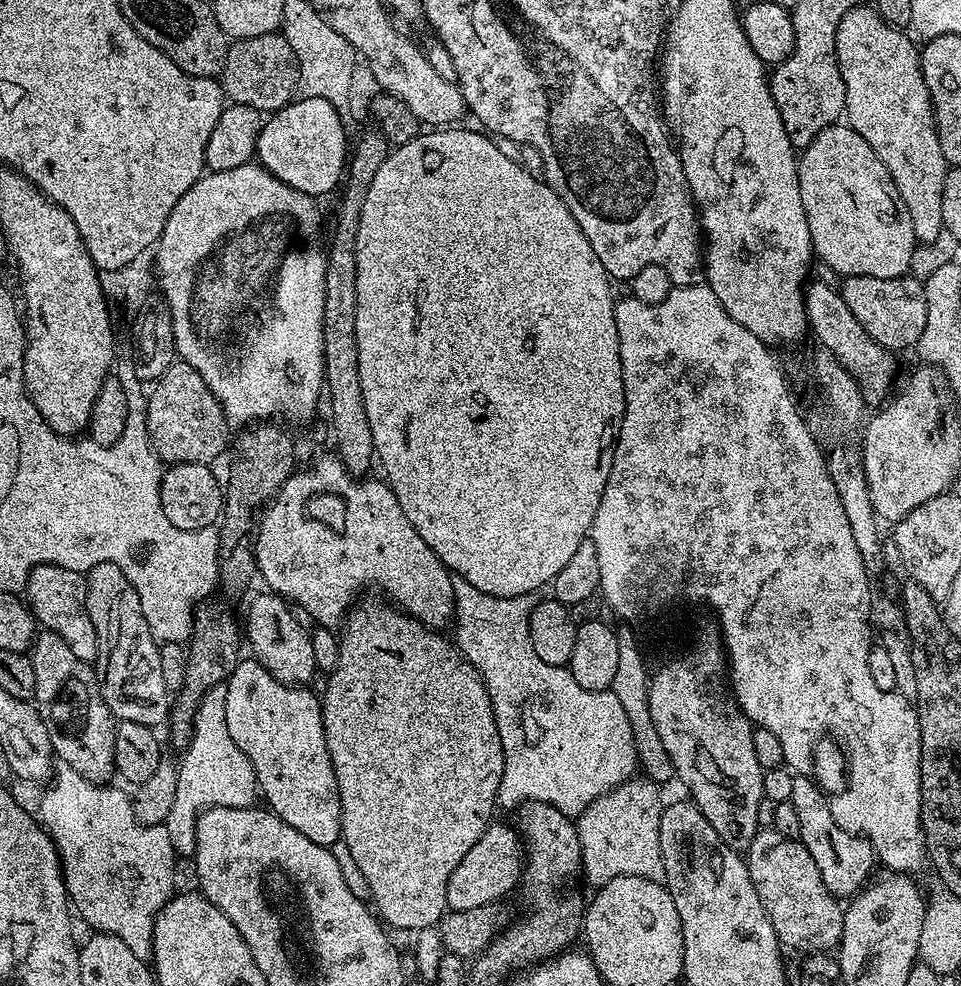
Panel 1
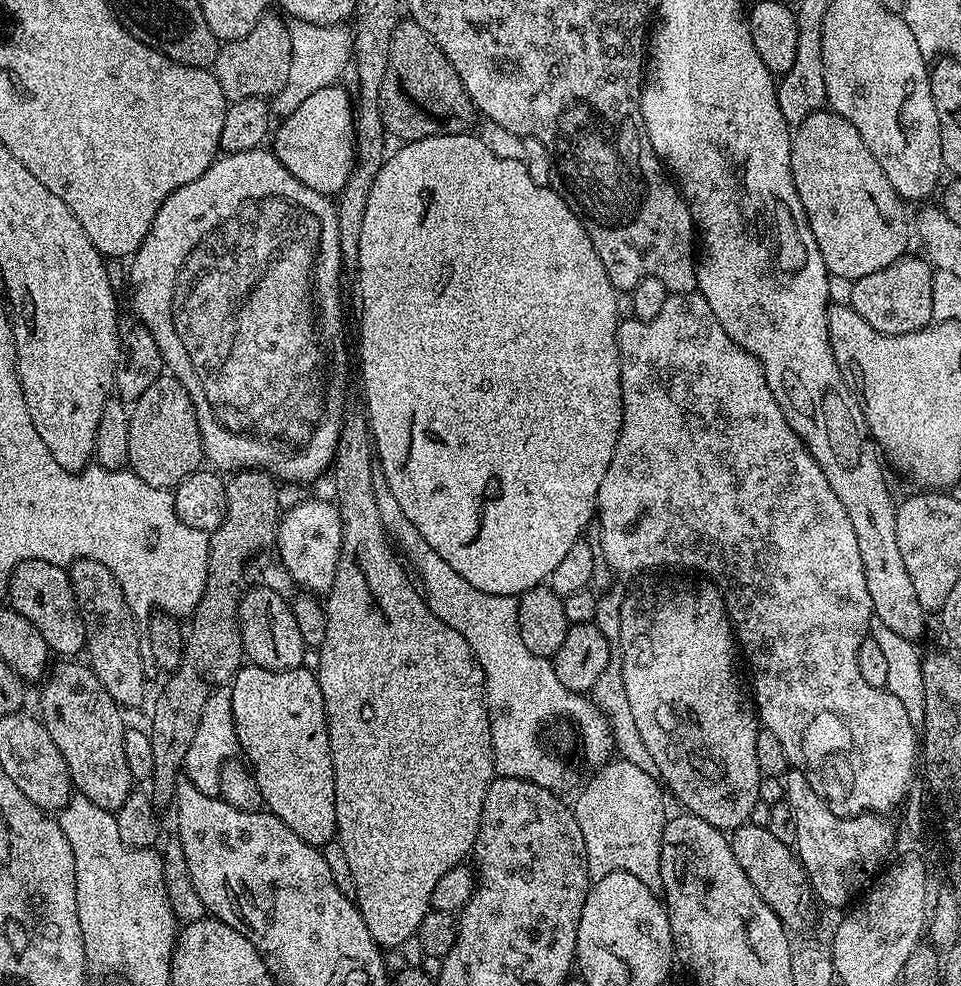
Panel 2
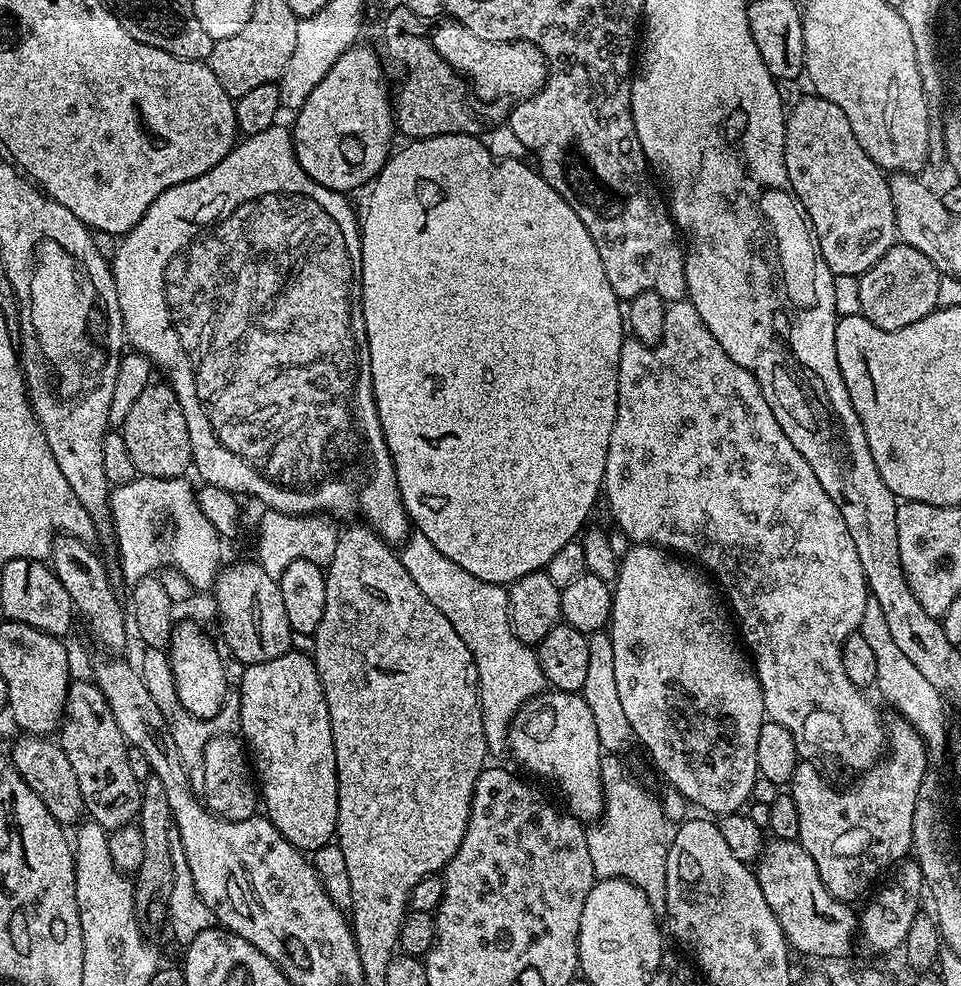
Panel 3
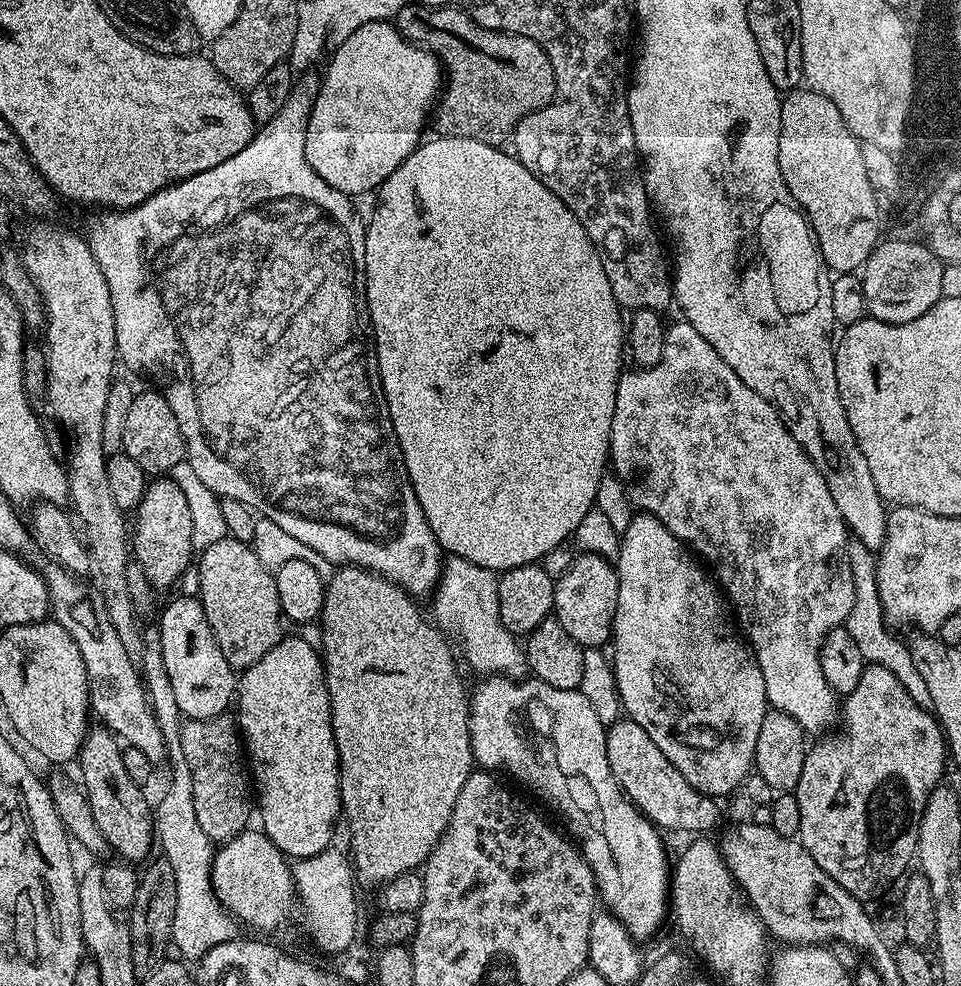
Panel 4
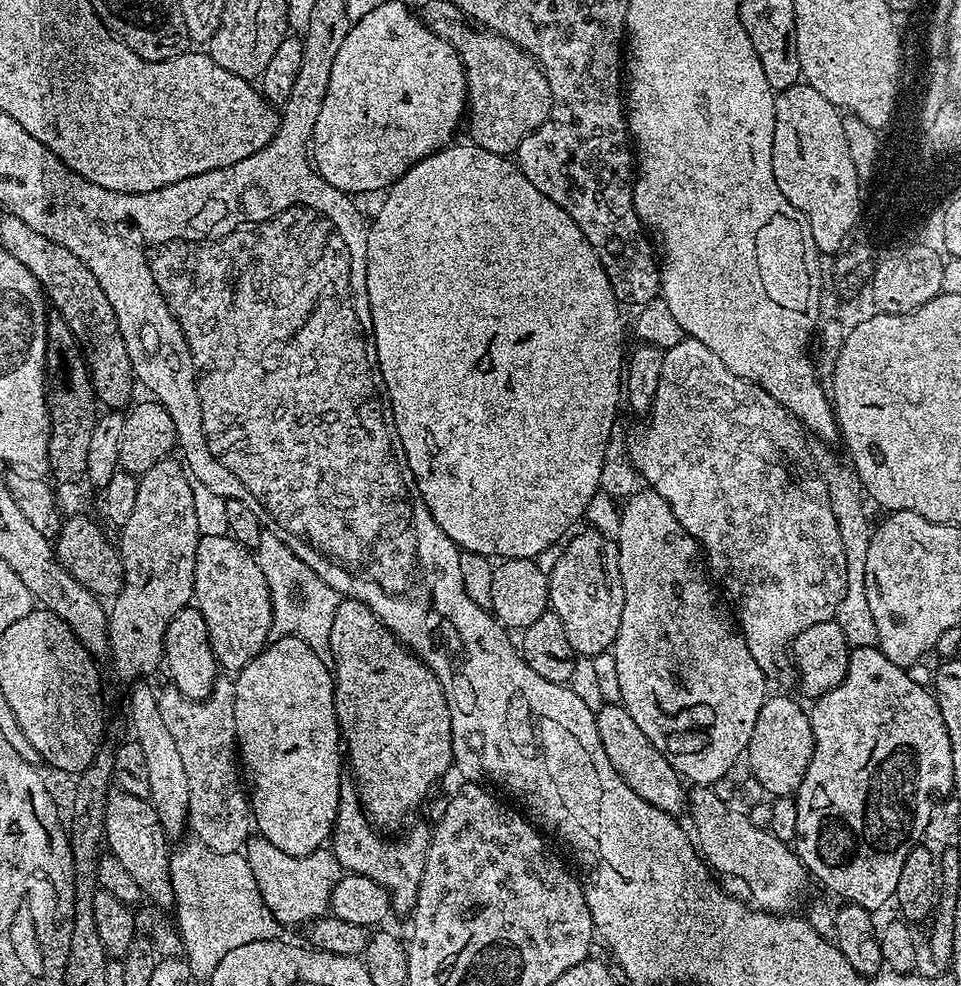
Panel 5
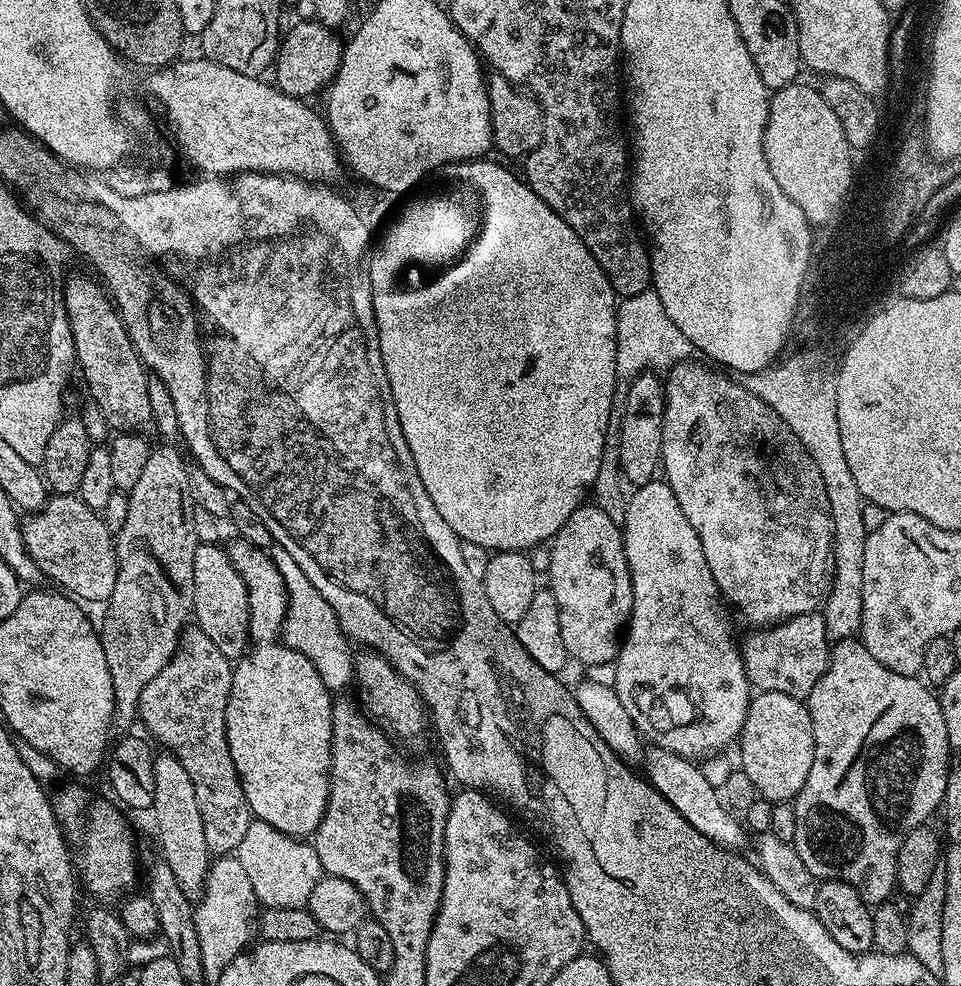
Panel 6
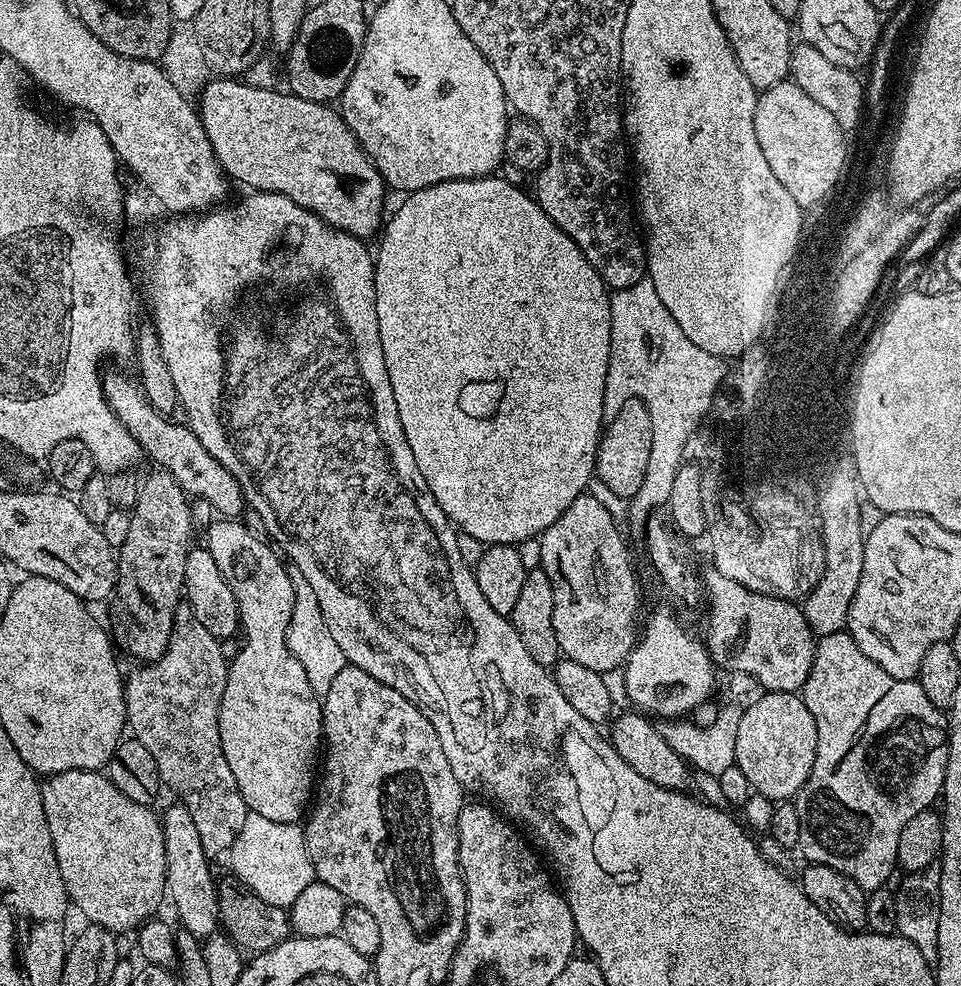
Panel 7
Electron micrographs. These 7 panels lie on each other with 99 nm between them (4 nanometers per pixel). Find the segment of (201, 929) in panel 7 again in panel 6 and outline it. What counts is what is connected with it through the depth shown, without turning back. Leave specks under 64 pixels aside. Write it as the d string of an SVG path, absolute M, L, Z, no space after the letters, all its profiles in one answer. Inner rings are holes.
M160 754L156 756L154 762L154 802L150 809L152 820L156 823L156 840L160 843L159 855L170 866L170 871L174 873L174 879L178 886L189 898L196 898L204 891L204 883L210 865L210 853L206 846L206 830L202 830L202 810L198 810L198 794L190 774L186 774L186 766L182 766L171 754Z

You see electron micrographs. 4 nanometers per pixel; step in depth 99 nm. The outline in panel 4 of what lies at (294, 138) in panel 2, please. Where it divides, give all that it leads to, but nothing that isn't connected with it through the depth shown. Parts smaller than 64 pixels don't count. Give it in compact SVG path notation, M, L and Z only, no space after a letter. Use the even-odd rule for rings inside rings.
M386 20L358 26L350 38L335 45L331 56L328 69L322 72L318 98L306 126L306 162L314 166L314 174L322 182L330 182L334 190L344 192L349 198L357 198L363 192L375 193L410 158L414 149L420 147L425 135L424 124L426 128L442 88L442 65L436 55L405 40L395 23Z

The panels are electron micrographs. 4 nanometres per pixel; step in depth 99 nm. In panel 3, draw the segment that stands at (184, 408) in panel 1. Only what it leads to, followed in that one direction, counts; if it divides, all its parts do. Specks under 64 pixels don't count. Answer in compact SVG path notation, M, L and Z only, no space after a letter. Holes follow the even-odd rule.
M150 382L142 394L130 406L130 414L126 414L122 425L126 450L130 450L130 458L134 458L134 466L141 476L153 476L154 478L166 478L175 480L185 475L184 471L193 467L192 447L190 446L190 434L186 430L186 414L182 414L182 406L174 394L171 384L167 382Z

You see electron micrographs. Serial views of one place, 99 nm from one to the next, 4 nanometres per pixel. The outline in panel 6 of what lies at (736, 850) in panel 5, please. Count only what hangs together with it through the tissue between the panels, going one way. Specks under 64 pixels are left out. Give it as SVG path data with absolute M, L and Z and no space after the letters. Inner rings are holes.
M649 747L644 753L642 772L649 784L658 790L698 830L706 834L710 842L729 850L740 850L744 843L749 843L750 836L742 823L741 817L731 811L722 799L721 793L706 782L701 765L695 760L687 760L665 748ZM644 768L644 769L643 769Z

